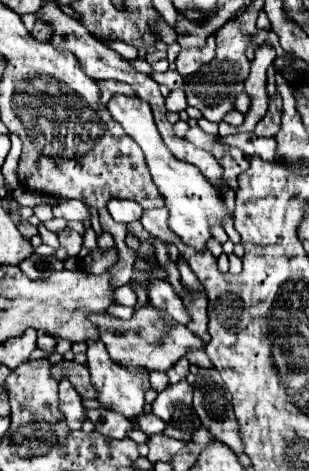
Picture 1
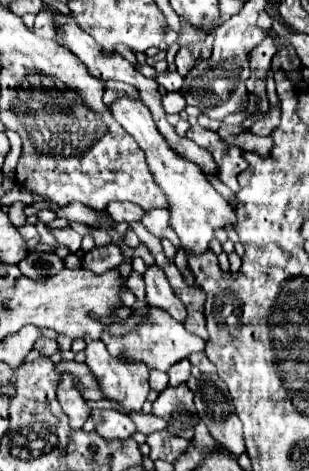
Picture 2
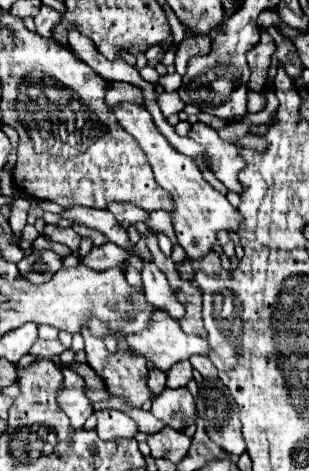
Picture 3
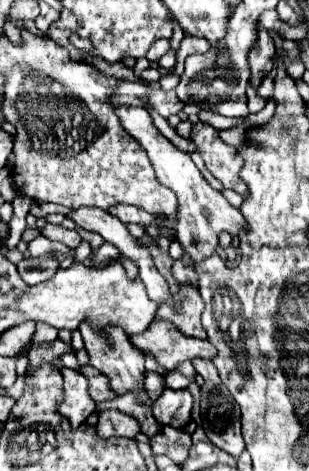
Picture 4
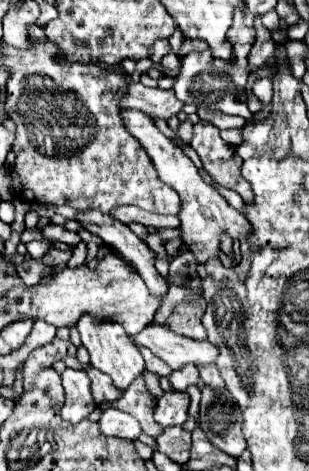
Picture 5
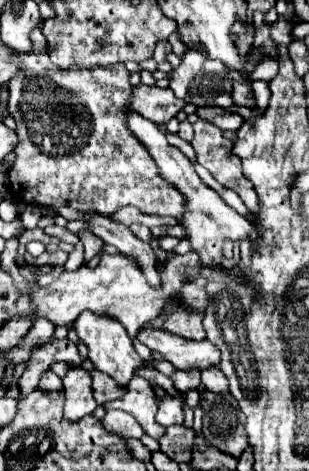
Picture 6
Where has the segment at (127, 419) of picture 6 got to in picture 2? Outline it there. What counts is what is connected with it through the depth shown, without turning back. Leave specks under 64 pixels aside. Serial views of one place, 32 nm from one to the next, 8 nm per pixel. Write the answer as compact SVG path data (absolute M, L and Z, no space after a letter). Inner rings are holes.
M92 410L92 416L96 420L96 432L104 440L116 440L116 438L122 440L122 438L130 438L136 432L136 424L124 412Z

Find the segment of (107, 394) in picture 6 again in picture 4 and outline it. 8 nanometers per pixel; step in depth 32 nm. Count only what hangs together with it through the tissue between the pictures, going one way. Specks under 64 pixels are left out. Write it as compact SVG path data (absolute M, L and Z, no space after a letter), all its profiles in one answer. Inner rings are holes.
M82 366L80 372L84 372L84 376L88 376L90 380L90 396L94 402L104 402L104 400L114 400L118 394L112 390L108 376L96 372L96 368L92 366Z

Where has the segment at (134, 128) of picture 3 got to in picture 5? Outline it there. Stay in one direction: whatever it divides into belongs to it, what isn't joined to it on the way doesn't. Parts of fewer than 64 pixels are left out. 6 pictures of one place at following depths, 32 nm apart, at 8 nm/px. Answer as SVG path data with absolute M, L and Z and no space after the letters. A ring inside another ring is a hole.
M124 110L124 124L128 128L128 132L146 148L146 152L150 154L150 160L154 162L160 180L164 180L168 186L172 186L180 198L182 198L182 212L180 212L180 230L182 230L182 242L188 246L190 252L194 252L194 256L198 258L200 264L206 264L212 256L220 256L220 238L222 234L228 234L232 240L238 240L242 236L252 234L252 226L250 222L238 212L234 210L210 184L206 184L196 166L192 164L192 160L182 154L182 150L178 146L174 146L154 124L154 120L148 120L148 116L144 116L142 112L136 110Z

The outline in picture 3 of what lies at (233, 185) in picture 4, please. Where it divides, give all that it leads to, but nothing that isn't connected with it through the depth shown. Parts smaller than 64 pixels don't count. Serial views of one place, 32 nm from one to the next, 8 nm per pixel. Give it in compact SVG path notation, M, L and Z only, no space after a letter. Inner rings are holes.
M196 122L188 134L192 140L196 140L204 148L206 164L212 170L212 174L232 192L242 192L244 186L238 180L238 172L244 168L244 158L240 156L238 148L234 144L224 142L218 132L202 122Z

